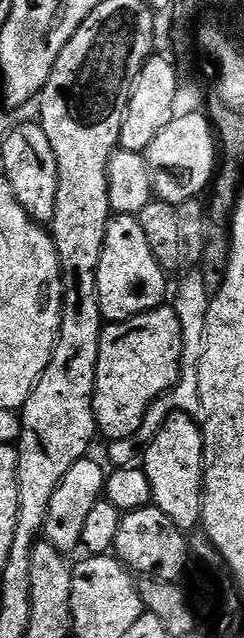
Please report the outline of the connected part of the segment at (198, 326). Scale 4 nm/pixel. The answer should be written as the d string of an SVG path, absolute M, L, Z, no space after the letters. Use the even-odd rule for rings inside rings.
M192 269L186 274L177 291L175 299L172 299L172 306L178 315L180 329L183 331L183 351L180 359L180 379L176 387L168 390L163 397L156 398L143 415L143 421L139 425L136 435L142 435L145 444L156 437L157 431L167 420L172 411L182 411L197 414L200 412L200 396L198 395L197 365L202 355L202 339L205 329L205 311L208 307L210 295L208 286L205 283L204 273Z

